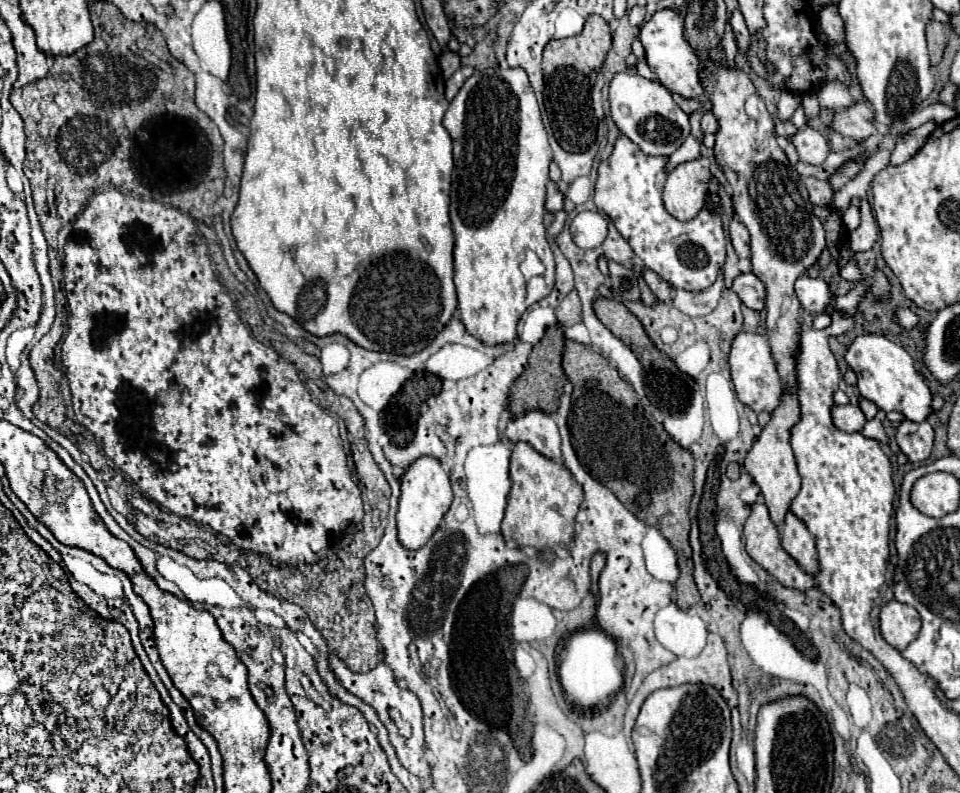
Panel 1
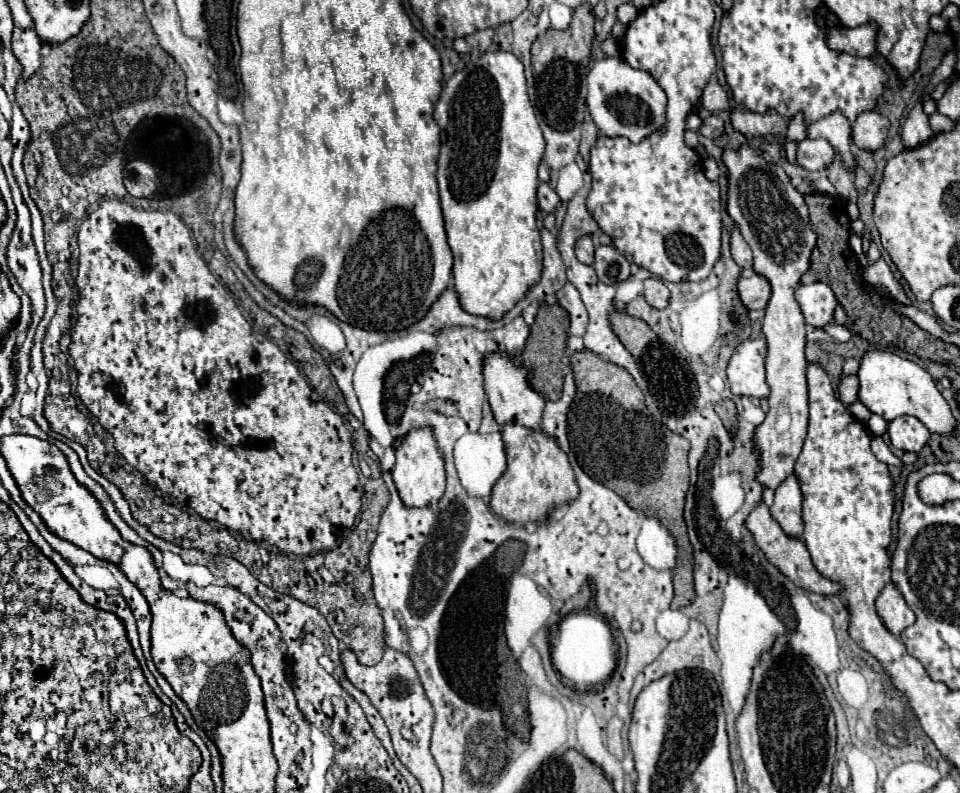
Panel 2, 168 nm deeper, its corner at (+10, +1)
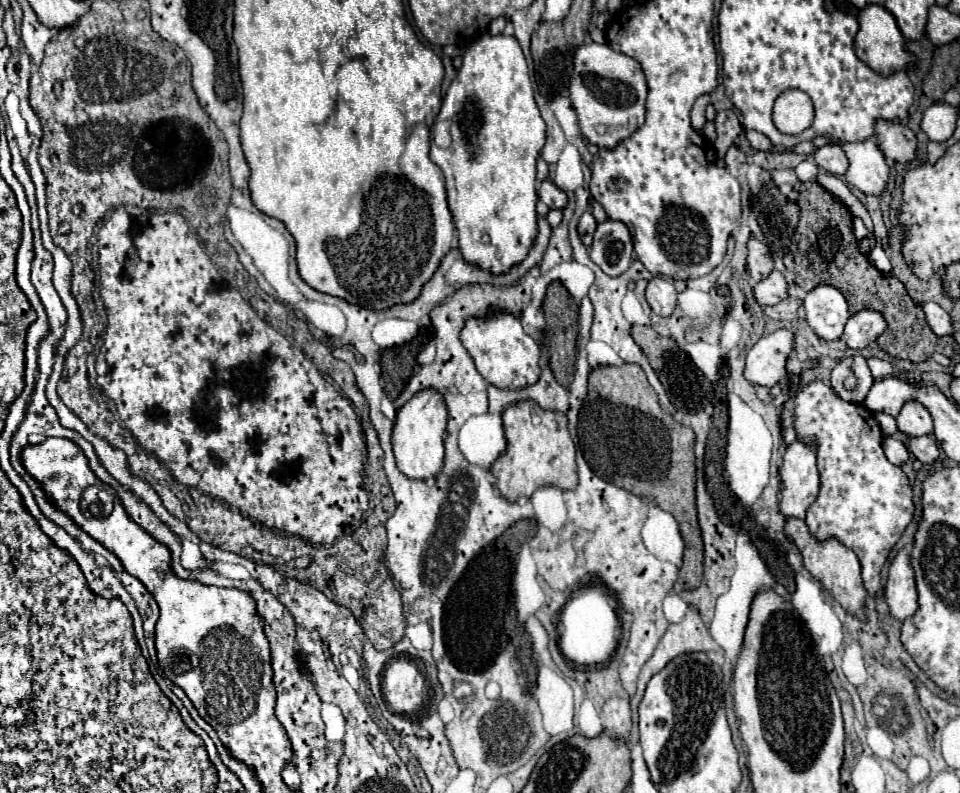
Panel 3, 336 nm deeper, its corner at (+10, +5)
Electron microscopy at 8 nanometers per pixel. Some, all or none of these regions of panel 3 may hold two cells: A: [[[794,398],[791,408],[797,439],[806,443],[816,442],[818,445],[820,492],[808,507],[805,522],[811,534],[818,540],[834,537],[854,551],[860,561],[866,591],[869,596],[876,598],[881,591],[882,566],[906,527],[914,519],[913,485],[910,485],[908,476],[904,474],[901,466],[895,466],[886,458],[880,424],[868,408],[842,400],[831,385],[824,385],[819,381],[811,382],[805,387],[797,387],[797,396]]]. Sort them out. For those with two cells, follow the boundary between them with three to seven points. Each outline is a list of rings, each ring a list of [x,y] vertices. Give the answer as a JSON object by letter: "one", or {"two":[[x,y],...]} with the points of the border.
{"A":"one"}

